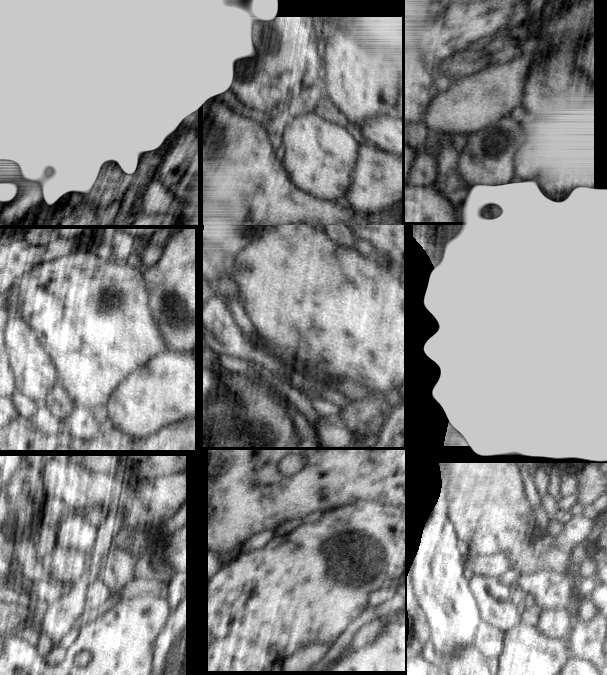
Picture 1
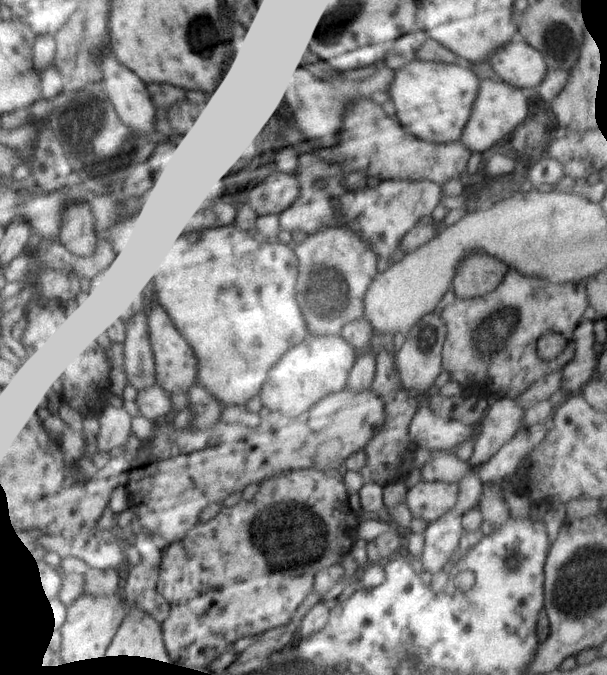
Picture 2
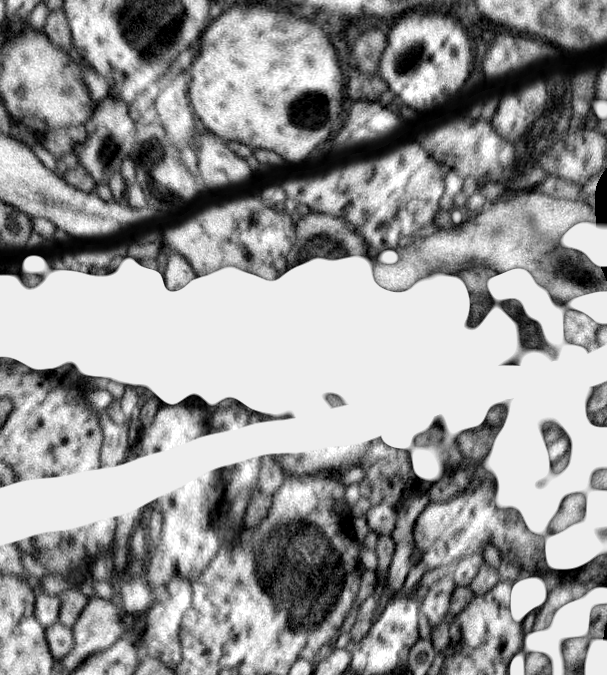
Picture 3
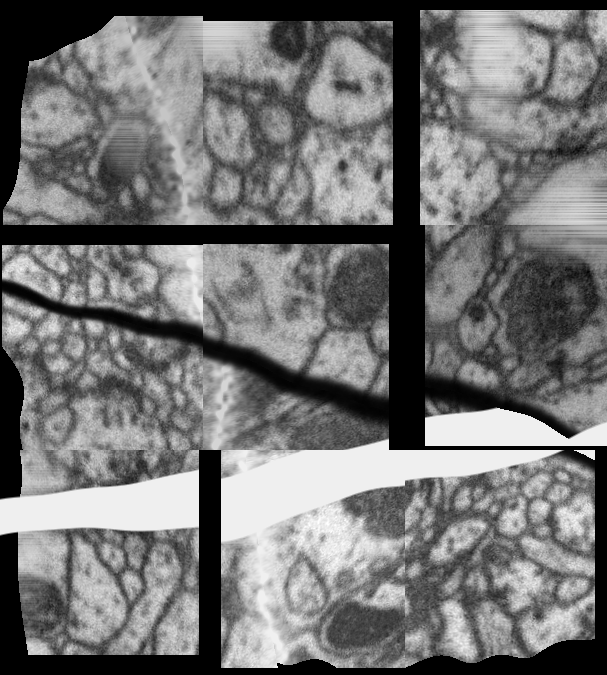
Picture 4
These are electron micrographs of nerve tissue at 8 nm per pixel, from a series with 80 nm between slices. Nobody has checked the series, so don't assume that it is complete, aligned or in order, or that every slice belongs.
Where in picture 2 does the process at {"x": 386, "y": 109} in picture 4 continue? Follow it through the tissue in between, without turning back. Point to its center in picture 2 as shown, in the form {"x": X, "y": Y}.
{"x": 318, "y": 108}

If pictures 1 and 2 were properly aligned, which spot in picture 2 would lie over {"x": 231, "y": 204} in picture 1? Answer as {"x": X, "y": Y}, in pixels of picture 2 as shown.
{"x": 354, "y": 167}

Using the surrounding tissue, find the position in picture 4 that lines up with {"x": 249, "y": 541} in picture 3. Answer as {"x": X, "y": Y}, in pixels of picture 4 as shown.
{"x": 292, "y": 425}

